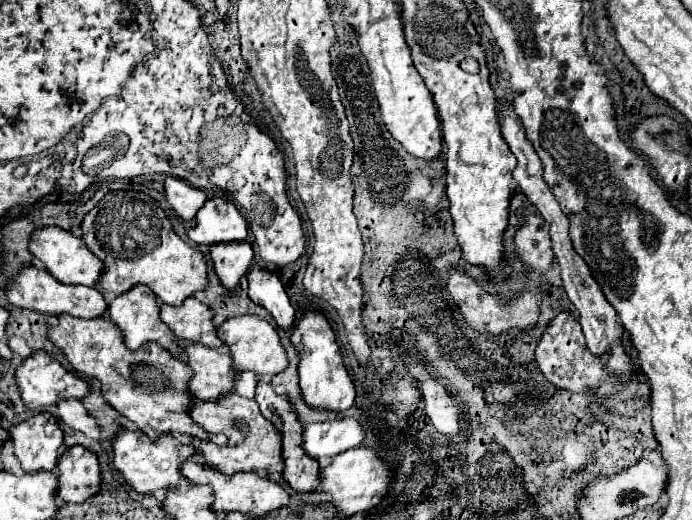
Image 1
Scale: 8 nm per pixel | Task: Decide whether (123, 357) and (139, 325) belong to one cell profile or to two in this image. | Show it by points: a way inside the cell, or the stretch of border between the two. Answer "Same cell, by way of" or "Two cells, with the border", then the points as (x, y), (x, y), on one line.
Two cells, with the border (107, 316), (122, 330), (128, 349), (136, 350), (149, 342), (156, 342), (163, 349), (167, 349), (170, 353), (180, 356)

